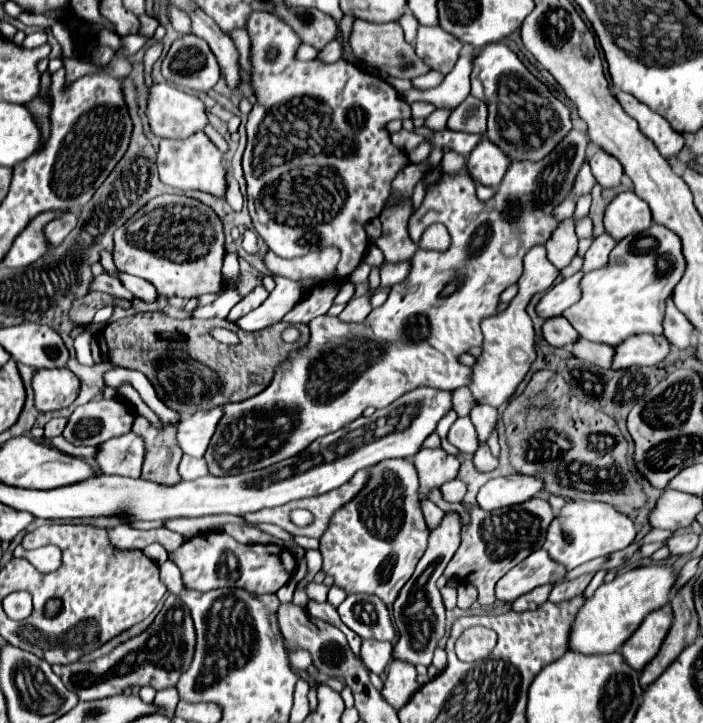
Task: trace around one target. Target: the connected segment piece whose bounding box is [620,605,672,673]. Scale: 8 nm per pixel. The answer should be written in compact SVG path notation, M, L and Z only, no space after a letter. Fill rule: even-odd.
M660 607L658 611L650 613L648 619L642 621L642 625L634 631L634 635L622 645L620 655L624 661L634 669L642 671L658 653L668 629L672 623L672 607Z

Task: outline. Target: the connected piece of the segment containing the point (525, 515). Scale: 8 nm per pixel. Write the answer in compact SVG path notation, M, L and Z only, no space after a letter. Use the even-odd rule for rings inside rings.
M532 497L526 503L496 511L482 511L478 505L466 507L466 511L470 513L470 525L462 527L462 543L446 567L446 577L460 577L472 583L478 589L478 603L492 605L496 601L494 587L498 579L542 547L554 513L544 497Z

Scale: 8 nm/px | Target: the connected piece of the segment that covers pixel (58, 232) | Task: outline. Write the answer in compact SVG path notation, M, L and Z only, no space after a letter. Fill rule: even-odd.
M68 211L66 215L62 215L62 217L54 219L54 221L50 221L48 225L44 225L44 235L46 235L50 247L58 247L64 241L64 237L74 229L76 219L78 219L76 213Z

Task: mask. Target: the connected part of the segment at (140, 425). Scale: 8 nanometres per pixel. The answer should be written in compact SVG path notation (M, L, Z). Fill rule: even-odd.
M136 415L132 431L136 435L142 435L146 445L144 467L140 477L154 483L168 483L168 485L180 483L178 463L183 452L176 441L177 427L164 425L164 431L158 431L148 423L146 417Z

